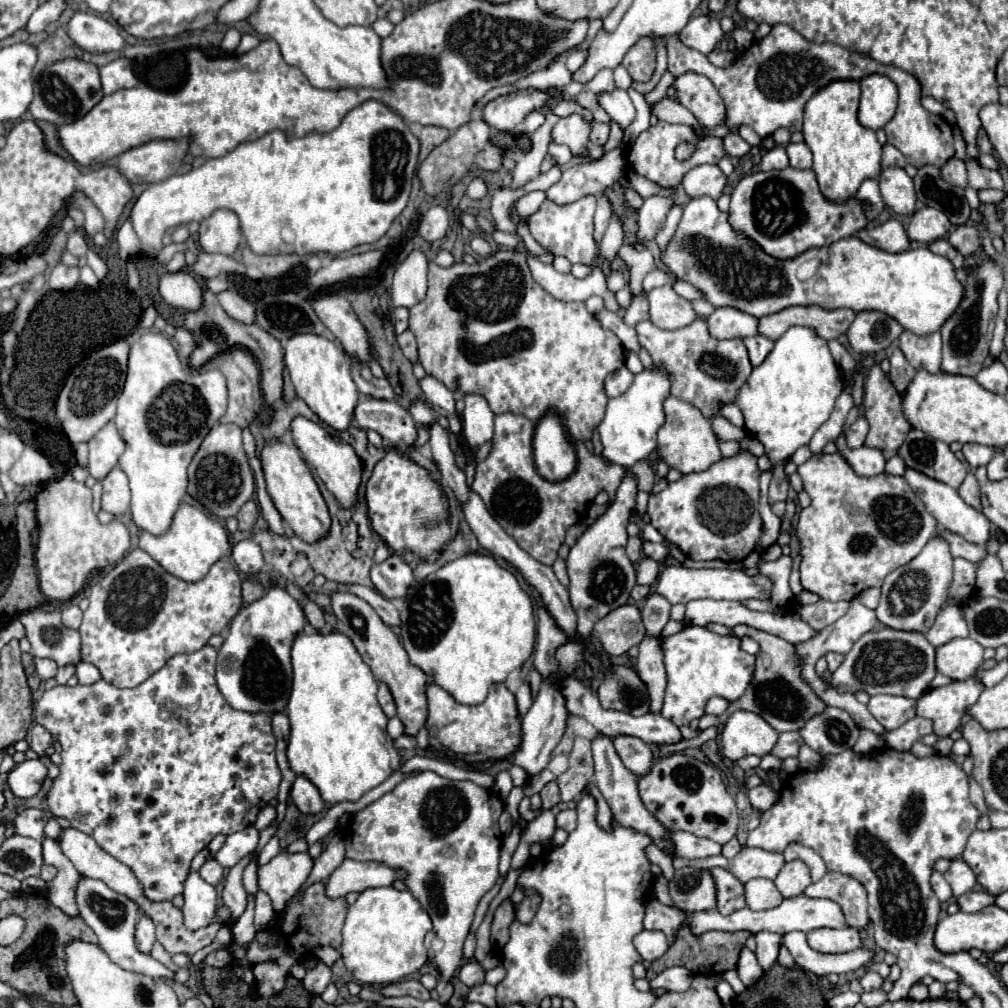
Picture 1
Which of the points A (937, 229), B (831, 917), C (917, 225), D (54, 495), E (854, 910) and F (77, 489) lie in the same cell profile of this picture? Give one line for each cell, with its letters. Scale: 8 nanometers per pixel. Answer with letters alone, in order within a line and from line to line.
A C
B
D F
E

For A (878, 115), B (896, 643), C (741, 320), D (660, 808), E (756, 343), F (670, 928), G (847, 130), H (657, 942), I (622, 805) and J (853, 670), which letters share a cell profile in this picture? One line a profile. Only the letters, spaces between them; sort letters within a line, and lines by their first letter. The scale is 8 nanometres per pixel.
A
B J
C
D
E
F
G
H
I

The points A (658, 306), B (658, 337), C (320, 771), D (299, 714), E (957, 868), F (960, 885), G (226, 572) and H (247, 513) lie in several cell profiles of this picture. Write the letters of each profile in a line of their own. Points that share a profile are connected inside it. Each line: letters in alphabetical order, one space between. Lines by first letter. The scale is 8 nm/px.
A
B
C D
E F
G
H

